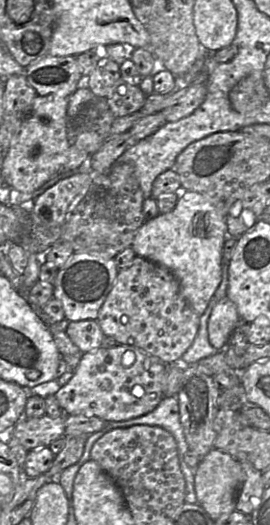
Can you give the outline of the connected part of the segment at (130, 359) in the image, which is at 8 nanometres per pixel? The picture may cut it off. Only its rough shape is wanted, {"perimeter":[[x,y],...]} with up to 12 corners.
{"perimeter":[[138,347],[84,353],[54,395],[66,414],[125,421],[164,398]]}

